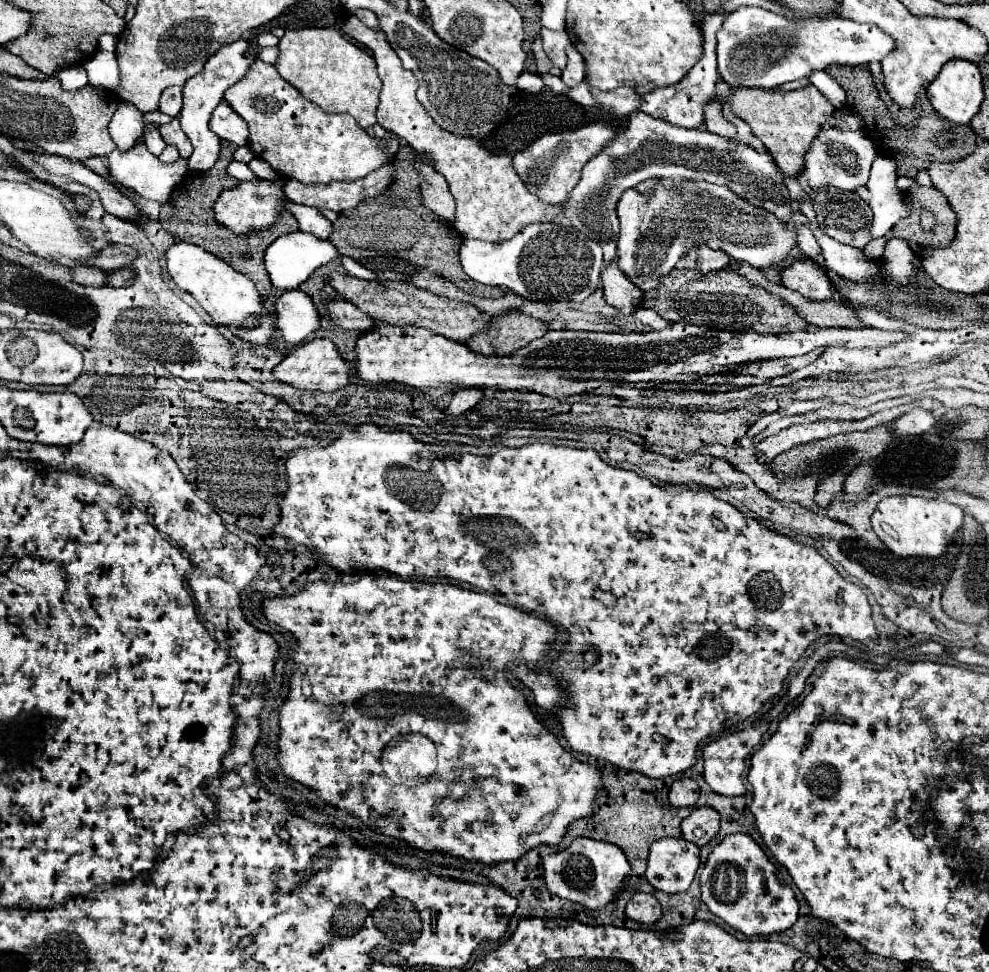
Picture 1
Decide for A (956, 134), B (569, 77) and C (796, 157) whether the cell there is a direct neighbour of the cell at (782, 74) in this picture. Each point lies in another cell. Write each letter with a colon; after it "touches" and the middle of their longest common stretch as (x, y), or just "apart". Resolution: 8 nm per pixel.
A: touches (846, 64)
B: apart
C: touches (754, 87)

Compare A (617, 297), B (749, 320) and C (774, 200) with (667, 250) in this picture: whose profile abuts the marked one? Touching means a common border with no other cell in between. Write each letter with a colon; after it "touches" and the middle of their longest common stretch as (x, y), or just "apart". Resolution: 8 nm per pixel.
A: touches (627, 277)
B: touches (659, 282)
C: touches (735, 195)

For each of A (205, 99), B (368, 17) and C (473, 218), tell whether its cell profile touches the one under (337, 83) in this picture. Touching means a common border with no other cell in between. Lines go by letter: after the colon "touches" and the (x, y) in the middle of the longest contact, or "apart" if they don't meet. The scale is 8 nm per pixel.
A: apart
B: apart
C: touches (381, 83)

